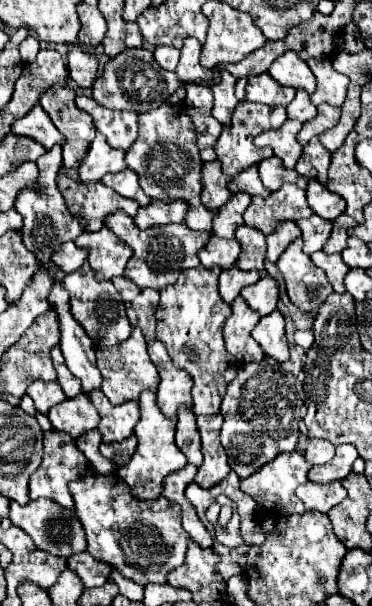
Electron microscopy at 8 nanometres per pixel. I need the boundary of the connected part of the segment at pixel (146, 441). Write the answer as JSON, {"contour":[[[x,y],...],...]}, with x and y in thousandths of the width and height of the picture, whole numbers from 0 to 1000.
{"contour":[[[384,645],[374,652],[374,682],[379,691],[363,701],[363,718],[374,724],[368,744],[352,754],[352,761],[341,767],[331,767],[325,774],[315,774],[320,784],[331,784],[331,790],[341,794],[341,800],[352,804],[358,817],[368,823],[417,823],[433,814],[438,804],[438,790],[460,781],[460,777],[481,777],[503,767],[497,751],[481,744],[481,738],[470,734],[470,698],[476,688],[444,688],[433,682],[433,675],[422,672],[422,658],[417,658],[417,645]]]}

